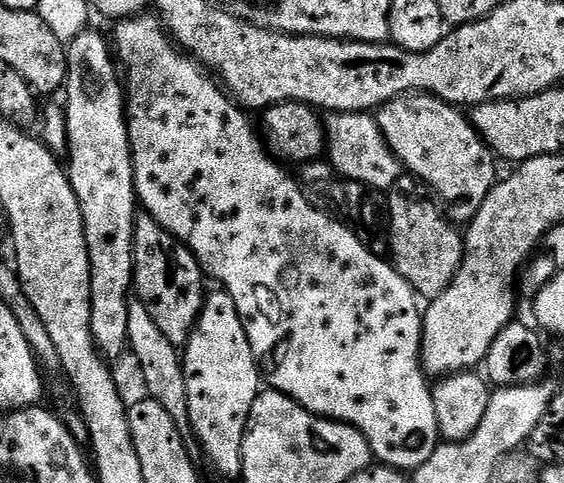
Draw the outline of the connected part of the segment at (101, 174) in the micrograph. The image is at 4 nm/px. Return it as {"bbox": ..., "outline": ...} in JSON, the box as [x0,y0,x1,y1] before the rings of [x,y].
{"bbox":[65,29,137,361],"outline":[[[88,29],[66,44],[66,49],[65,170],[69,185],[77,197],[77,205],[81,205],[85,225],[85,245],[91,270],[89,289],[93,341],[104,359],[114,361],[122,351],[128,350],[129,305],[133,302],[135,282],[133,236],[137,196],[131,142],[127,132],[125,83],[108,36],[106,39],[101,32]]]}

